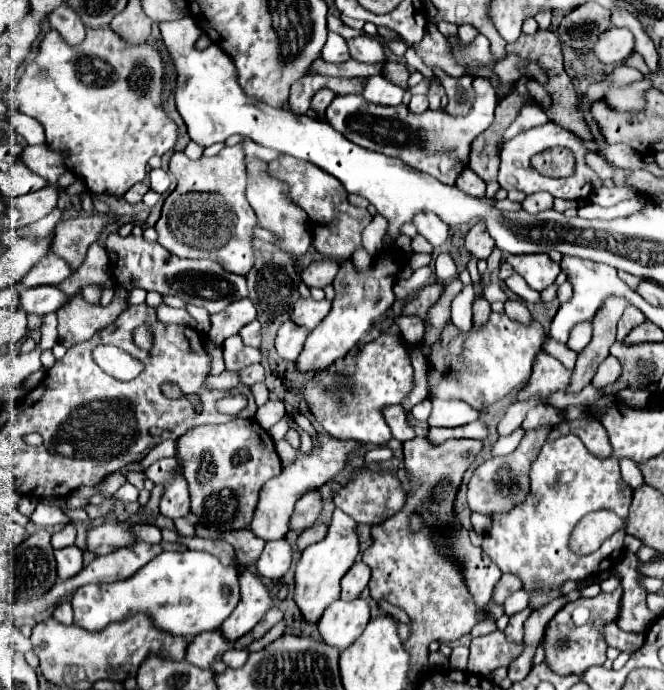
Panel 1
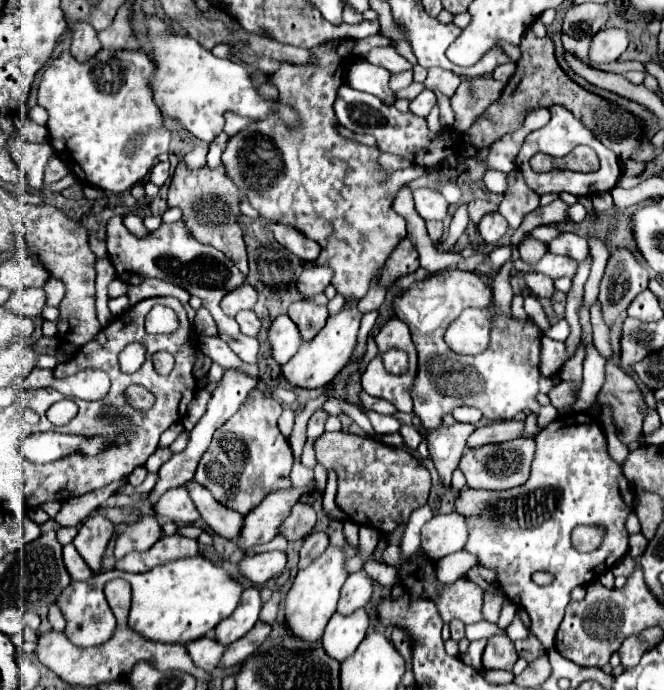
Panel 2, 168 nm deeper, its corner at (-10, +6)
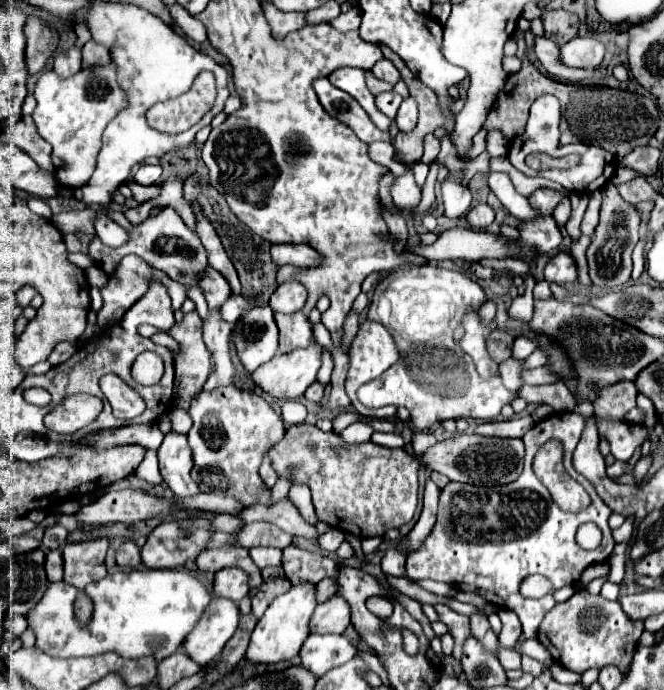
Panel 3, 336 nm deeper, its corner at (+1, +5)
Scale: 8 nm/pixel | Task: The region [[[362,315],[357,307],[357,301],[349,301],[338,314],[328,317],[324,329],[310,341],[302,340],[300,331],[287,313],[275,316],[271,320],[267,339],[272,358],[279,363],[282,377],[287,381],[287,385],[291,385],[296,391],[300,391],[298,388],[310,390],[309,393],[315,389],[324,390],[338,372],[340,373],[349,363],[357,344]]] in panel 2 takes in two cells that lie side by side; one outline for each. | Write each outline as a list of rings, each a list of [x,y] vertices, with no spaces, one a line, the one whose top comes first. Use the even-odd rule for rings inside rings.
[[[349,301],[341,311],[331,317],[323,330],[318,332],[310,341],[303,341],[298,347],[298,352],[286,364],[280,365],[282,377],[291,385],[292,389],[300,391],[298,388],[310,390],[324,390],[329,382],[340,373],[344,366],[349,363],[350,356],[357,344],[357,334],[361,325],[362,315],[357,307],[357,301]]]
[[[287,313],[275,316],[271,320],[267,339],[272,358],[279,365],[284,365],[291,360],[303,342],[300,331]]]

